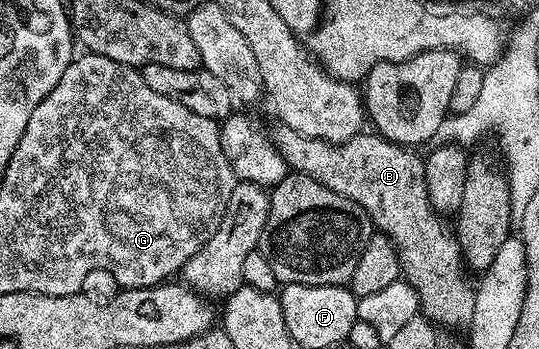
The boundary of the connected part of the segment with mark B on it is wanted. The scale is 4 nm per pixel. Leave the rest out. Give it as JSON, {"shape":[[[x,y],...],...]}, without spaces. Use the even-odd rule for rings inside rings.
{"shape":[[[276,123],[274,127],[275,129],[272,127],[269,132],[271,141],[277,146],[281,158],[285,158],[290,171],[305,174],[321,182],[323,186],[329,186],[329,190],[337,190],[337,194],[345,194],[345,198],[357,202],[357,206],[365,210],[372,225],[393,242],[397,250],[402,279],[408,280],[417,290],[422,315],[426,316],[431,323],[438,324],[443,330],[448,330],[447,328],[469,329],[473,322],[475,296],[473,280],[470,280],[472,277],[465,267],[463,251],[452,225],[448,221],[446,224],[443,221],[446,219],[436,212],[429,202],[429,190],[423,165],[424,157],[415,153],[418,151],[402,144],[394,144],[392,140],[387,140],[371,130],[364,130],[343,144],[330,144],[324,140],[309,138],[284,124]]]}

